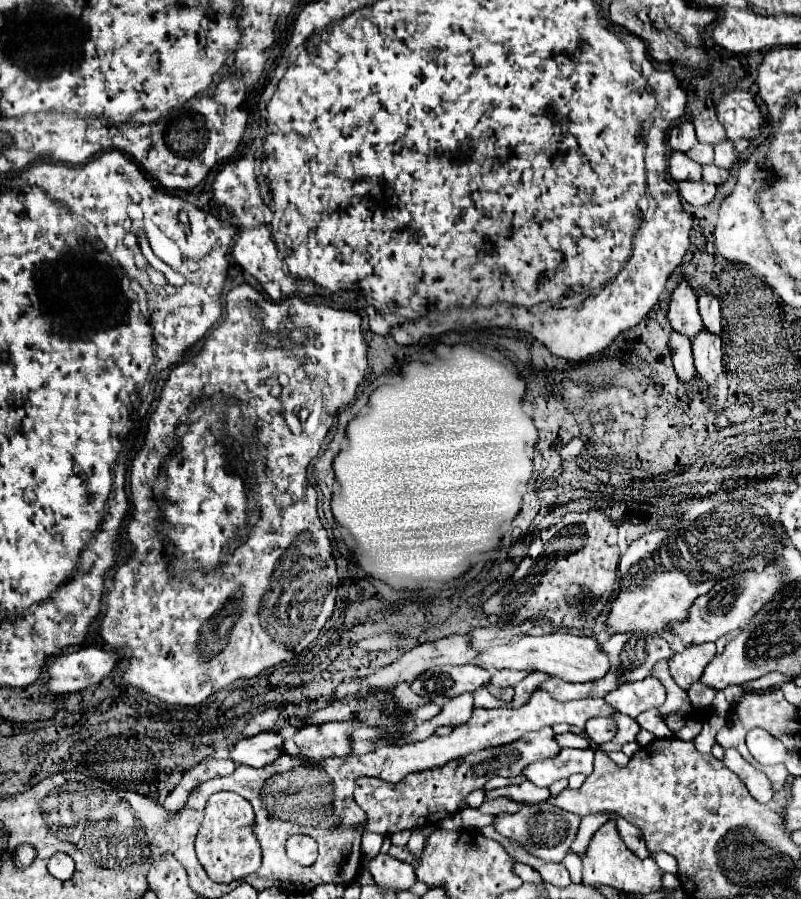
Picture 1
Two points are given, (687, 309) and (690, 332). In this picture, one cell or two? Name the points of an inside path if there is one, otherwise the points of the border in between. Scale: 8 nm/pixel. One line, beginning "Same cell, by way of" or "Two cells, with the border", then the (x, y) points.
Same cell, by way of (695, 321)

